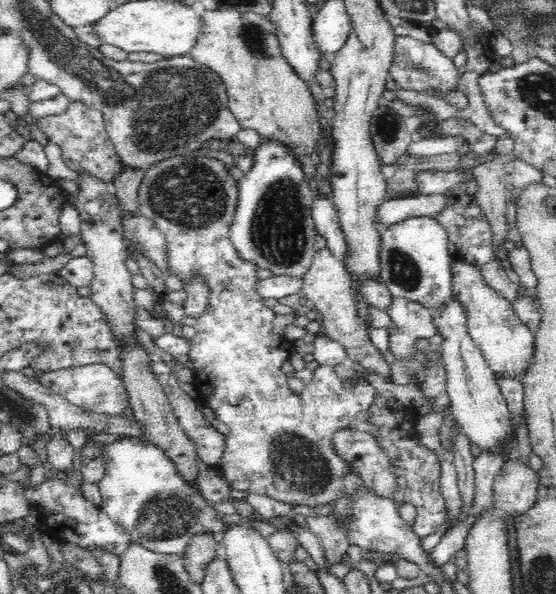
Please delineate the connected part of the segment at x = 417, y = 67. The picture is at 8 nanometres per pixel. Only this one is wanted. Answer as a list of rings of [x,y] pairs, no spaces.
[[[396,36],[389,77],[396,82],[397,87],[433,94],[444,99],[450,93],[460,91],[462,70],[456,69],[452,58],[444,55],[433,43],[421,42],[411,36]]]

